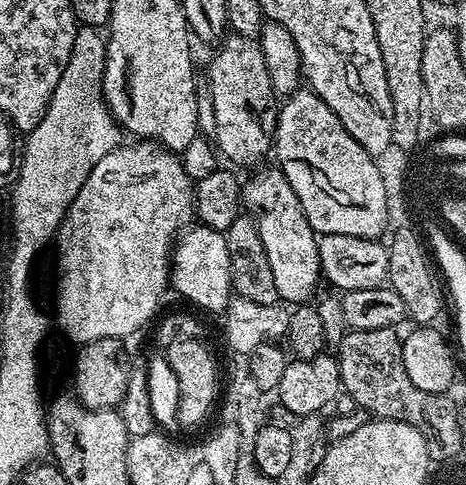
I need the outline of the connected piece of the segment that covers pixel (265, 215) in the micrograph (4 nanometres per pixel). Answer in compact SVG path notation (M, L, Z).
M259 167L255 171L259 172L242 184L242 203L258 227L260 242L264 242L264 252L268 254L268 264L272 266L279 301L290 306L302 306L315 299L320 288L318 280L323 279L322 263L318 257L318 236L312 230L300 206L300 198L296 198L296 190L292 190L282 169L266 167Z

